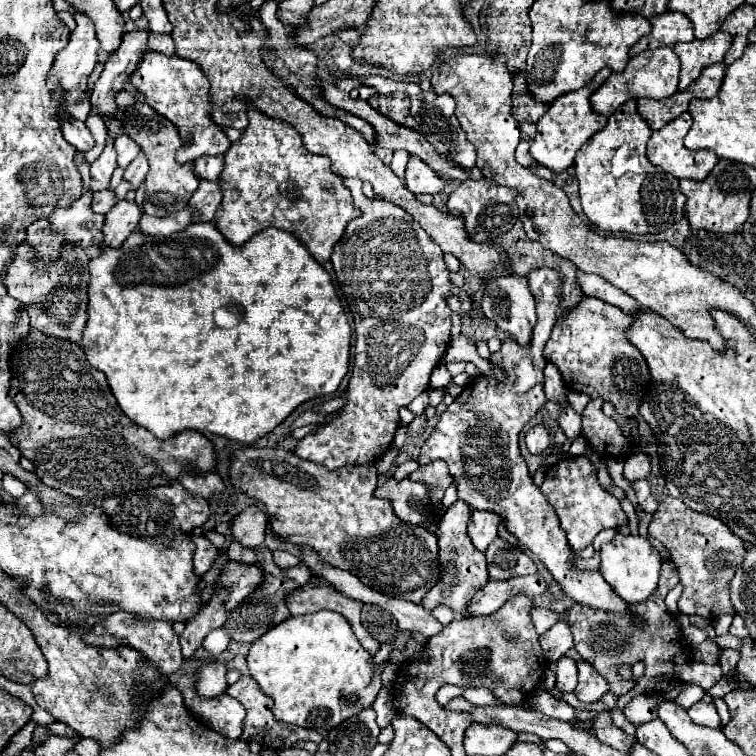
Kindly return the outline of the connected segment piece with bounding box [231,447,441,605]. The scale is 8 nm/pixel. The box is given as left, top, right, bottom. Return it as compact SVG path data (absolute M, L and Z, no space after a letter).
M249 447L237 451L231 457L231 481L237 489L259 499L267 507L267 515L275 535L291 541L293 545L313 547L327 563L357 573L357 577L361 577L361 581L373 587L375 591L421 605L421 597L425 597L425 593L437 583L437 577L441 577L437 535L425 527L401 521L393 513L391 501L375 497L377 489L375 465L369 467L355 465L329 471L323 465L315 465L295 457L291 451Z

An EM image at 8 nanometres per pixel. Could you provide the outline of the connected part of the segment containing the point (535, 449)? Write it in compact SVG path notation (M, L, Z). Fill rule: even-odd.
M535 425L525 433L525 445L527 445L529 453L541 455L551 445L551 435L543 425Z

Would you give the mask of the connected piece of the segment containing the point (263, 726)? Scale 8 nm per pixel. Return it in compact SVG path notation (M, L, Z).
M241 677L237 683L233 683L233 685L229 685L227 687L227 693L233 697L233 699L237 699L243 707L245 707L245 711L247 711L247 715L245 715L245 721L243 721L243 733L241 733L241 737L239 739L245 739L247 743L259 743L263 749L275 749L275 751L281 751L281 749L285 749L285 747L293 747L297 741L315 741L315 743L321 743L321 735L317 735L315 731L311 731L311 729L297 729L295 725L285 725L283 721L277 721L275 717L273 717L273 713L269 711L271 709L271 705L273 705L273 699L271 697L267 697L263 691L261 691L261 687L257 685L257 681L253 681L253 677Z

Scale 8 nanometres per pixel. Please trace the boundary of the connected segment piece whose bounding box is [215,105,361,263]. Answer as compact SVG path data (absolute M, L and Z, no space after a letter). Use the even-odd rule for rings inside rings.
M251 105L247 109L247 119L249 125L243 131L241 139L233 143L225 153L225 169L221 171L219 177L223 189L223 201L215 213L217 229L225 235L225 239L231 245L243 245L255 233L267 227L285 229L295 237L299 237L319 263L327 263L331 259L335 243L343 237L349 221L361 215L353 207L353 197L349 189L343 185L339 175L331 173L331 161L327 157L313 155L305 149L301 135L293 127L289 127L283 121L269 119L267 115L263 115Z

